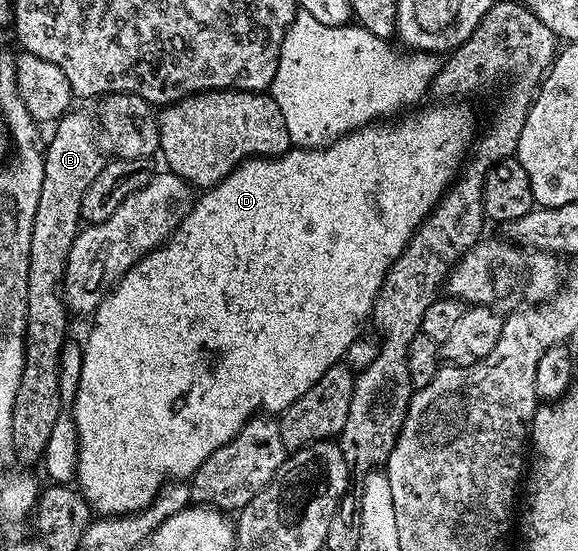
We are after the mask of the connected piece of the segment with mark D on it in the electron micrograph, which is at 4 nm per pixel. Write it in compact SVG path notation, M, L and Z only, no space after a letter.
M433 102L430 108L421 108L418 112L406 111L402 120L398 118L390 119L388 122L374 122L366 124L363 128L354 128L353 131L345 133L339 140L333 141L332 144L326 144L324 148L299 148L290 147L288 152L284 152L282 156L258 156L256 158L246 158L236 168L231 170L231 174L224 176L214 188L206 188L194 199L193 207L189 213L183 218L183 222L173 231L172 236L157 248L154 252L149 252L135 266L131 266L131 270L127 270L127 274L121 277L116 284L113 285L112 292L109 292L103 298L103 302L97 307L97 311L92 313L93 329L89 332L89 337L85 340L85 348L80 349L83 358L83 370L77 376L77 388L72 393L73 405L71 411L73 413L75 430L78 432L78 462L75 477L76 487L82 496L88 502L90 509L98 517L102 516L126 516L129 512L140 512L141 509L149 507L156 496L161 494L162 488L167 482L185 482L192 477L195 470L199 470L199 466L203 462L207 462L207 458L211 454L215 454L215 450L219 450L219 446L223 446L227 442L231 442L231 438L235 438L235 434L245 425L248 420L254 416L261 414L280 414L293 405L299 398L303 398L303 394L307 394L307 390L311 390L311 386L315 386L315 382L319 382L319 378L323 378L323 374L327 374L327 370L331 370L336 364L342 363L345 358L351 342L363 332L367 321L370 319L373 304L377 300L377 295L381 289L383 278L387 274L387 270L395 262L395 258L399 258L399 254L403 254L403 250L407 246L407 242L411 242L411 238L415 234L415 230L425 219L431 214L431 210L441 201L441 195L453 185L453 181L457 179L466 159L467 153L470 151L471 145L474 143L475 137L479 132L479 124L477 128L477 120L473 117L473 112L468 108L465 102Z

